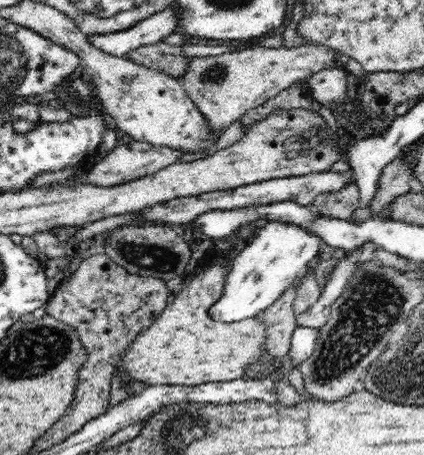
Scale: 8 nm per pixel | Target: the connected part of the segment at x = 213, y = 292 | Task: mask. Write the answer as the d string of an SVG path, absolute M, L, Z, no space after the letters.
M219 265L198 268L185 280L183 289L172 298L168 306L157 316L157 319L134 339L134 344L126 350L126 356L117 362L115 370L122 372L129 384L141 390L156 384L174 384L198 386L208 382L226 382L243 378L245 366L262 360L268 351L264 349L266 336L265 324L258 316L246 318L240 322L222 322L209 317L209 308L220 297L226 286L226 267Z

